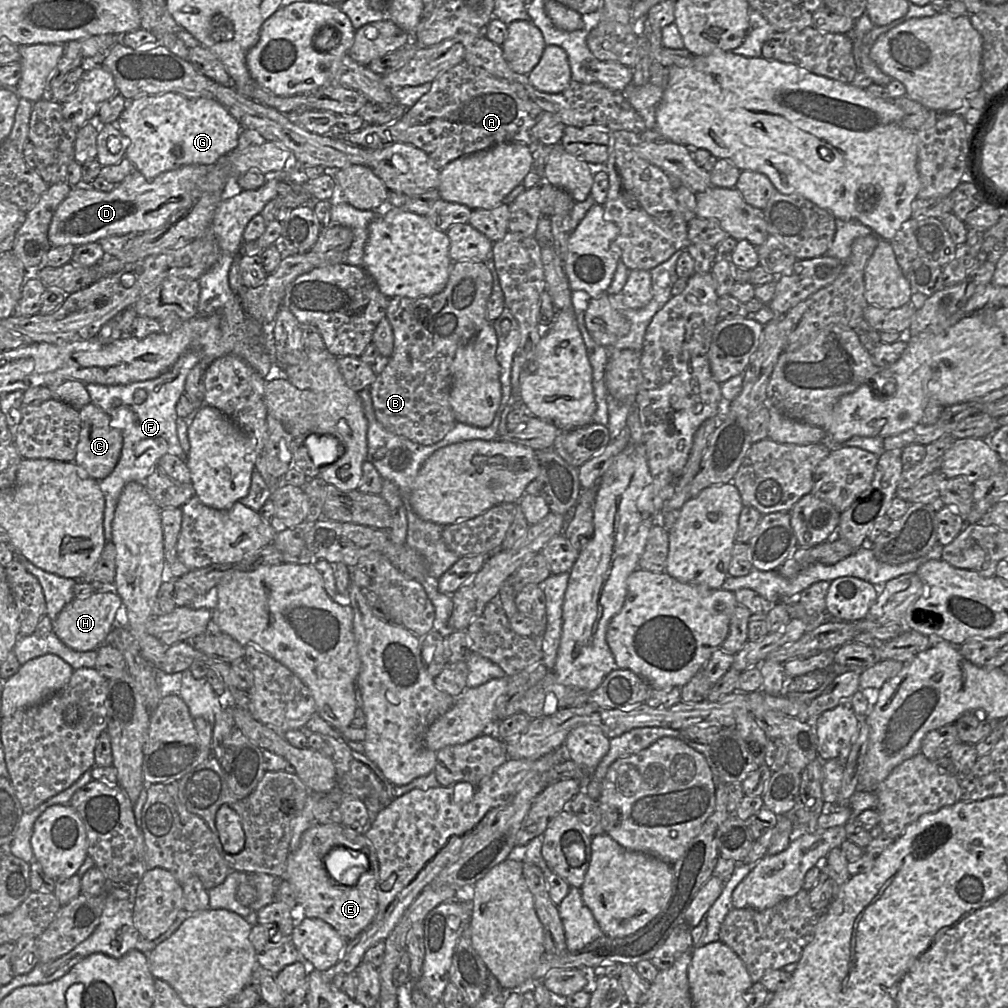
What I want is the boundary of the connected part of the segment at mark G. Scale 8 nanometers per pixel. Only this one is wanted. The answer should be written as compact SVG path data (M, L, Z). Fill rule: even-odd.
M176 92L127 101L117 127L130 140L125 156L148 180L190 164L211 165L238 145L240 123L217 101Z

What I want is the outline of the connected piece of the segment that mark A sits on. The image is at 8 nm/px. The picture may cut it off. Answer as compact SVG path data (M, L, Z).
M465 61L449 68L448 70L441 73L438 77L436 77L431 82L430 90L424 94L411 108L407 109L404 115L399 118L395 122L389 122L386 124L368 124L364 125L360 130L355 132L348 132L348 131L333 131L330 134L336 137L339 140L342 140L348 144L356 145L362 147L364 149L382 149L384 147L390 146L394 143L405 143L415 146L421 150L423 150L429 158L433 161L434 165L441 169L445 167L451 161L458 159L462 156L470 155L476 152L480 152L491 148L495 145L506 143L506 142L521 142L526 145L530 145L535 141L534 137L534 126L538 122L540 118L540 114L544 112L535 102L532 100L523 100L517 94L517 92L511 87L510 84L507 82L493 76L492 74L488 73L486 70L480 67L472 66Z

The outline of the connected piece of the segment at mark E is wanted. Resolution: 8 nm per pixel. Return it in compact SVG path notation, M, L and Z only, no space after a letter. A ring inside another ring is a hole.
M330 823L315 824L302 834L298 848L288 854L285 878L282 879L291 884L297 904L303 908L305 917L323 920L349 941L369 926L376 915L379 874L380 864L374 846L365 833L356 832L342 823ZM339 846L364 855L363 862L349 878L349 883L337 883L325 866L326 855Z

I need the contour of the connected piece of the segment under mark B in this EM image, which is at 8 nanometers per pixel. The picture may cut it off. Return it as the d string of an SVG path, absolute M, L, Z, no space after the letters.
M461 260L452 263L447 284L440 293L419 298L390 298L386 318L392 327L394 350L383 371L369 386L375 416L385 430L421 445L433 445L455 426L457 421L449 402L450 367L456 351L490 322L487 319L487 301L492 287L492 274L485 261Z

